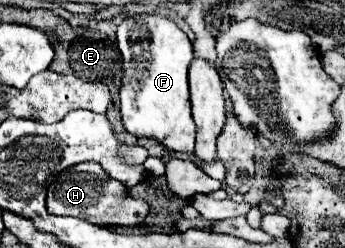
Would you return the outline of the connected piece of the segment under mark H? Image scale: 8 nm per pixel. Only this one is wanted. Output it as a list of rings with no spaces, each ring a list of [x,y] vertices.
[[[84,162],[68,168],[56,176],[56,180],[48,186],[46,208],[54,216],[76,216],[84,218],[96,226],[136,226],[148,214],[148,204],[144,200],[136,200],[128,194],[126,186],[114,178],[110,178],[100,164]]]

